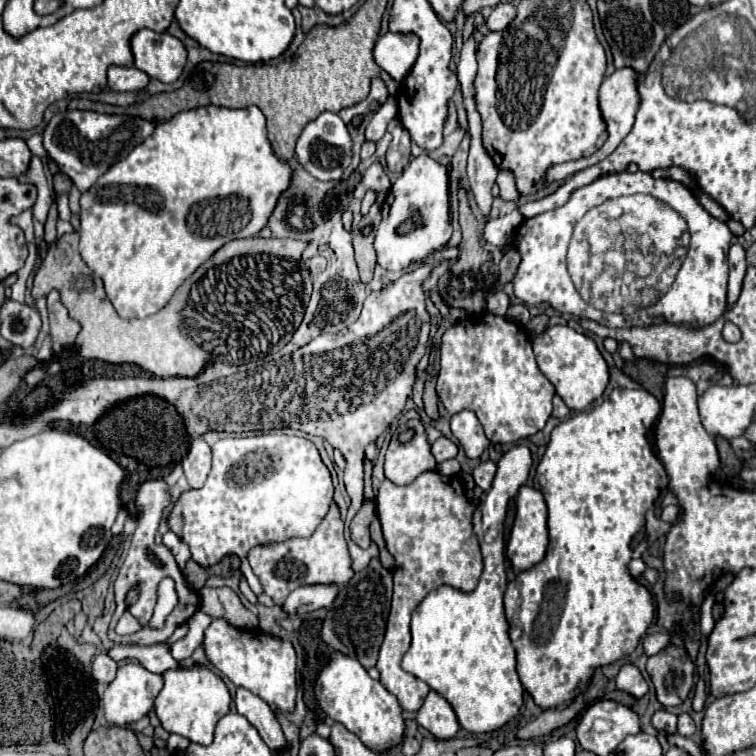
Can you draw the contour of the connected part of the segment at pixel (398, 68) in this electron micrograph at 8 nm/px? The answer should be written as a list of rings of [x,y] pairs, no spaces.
[[[387,32],[375,44],[375,62],[397,82],[405,78],[419,54],[419,38],[413,34]]]

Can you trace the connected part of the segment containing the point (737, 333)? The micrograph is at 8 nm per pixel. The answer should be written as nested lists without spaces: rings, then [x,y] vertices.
[[[726,322],[722,330],[722,336],[725,341],[735,343],[741,339],[741,331],[732,322]]]

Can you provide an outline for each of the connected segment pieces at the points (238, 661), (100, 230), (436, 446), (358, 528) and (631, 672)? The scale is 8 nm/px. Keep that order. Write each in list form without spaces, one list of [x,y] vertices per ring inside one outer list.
[[[215,618],[205,630],[205,652],[213,666],[217,666],[233,684],[251,690],[275,708],[295,708],[297,694],[297,668],[295,650],[291,642],[275,640],[261,630],[237,630],[225,620]]]
[[[209,104],[209,106],[203,106],[203,108],[179,112],[171,120],[157,124],[155,132],[147,140],[143,140],[139,146],[135,146],[129,152],[127,158],[123,158],[117,164],[113,164],[97,180],[95,186],[91,186],[87,192],[81,194],[81,212],[79,212],[79,220],[81,220],[79,234],[81,234],[81,240],[79,240],[79,254],[85,260],[85,264],[95,274],[99,274],[99,278],[103,280],[105,294],[111,300],[111,304],[115,306],[115,310],[117,310],[117,314],[121,318],[147,318],[147,316],[159,312],[169,302],[173,292],[189,278],[189,274],[193,274],[205,260],[209,260],[213,256],[213,252],[217,252],[225,242],[231,242],[235,238],[257,236],[259,230],[269,222],[269,218],[271,218],[271,214],[275,210],[275,202],[279,200],[279,194],[283,194],[283,190],[287,190],[287,186],[291,186],[293,174],[295,174],[295,168],[291,168],[287,162],[279,160],[273,154],[271,144],[267,140],[265,116],[263,116],[263,112],[257,106],[231,110],[231,108],[219,108],[219,106],[211,106]]]
[[[441,436],[441,438],[437,438],[437,440],[431,444],[431,454],[435,456],[437,462],[455,458],[455,456],[457,456],[457,444],[453,444],[449,438]]]
[[[363,502],[363,508],[351,520],[351,540],[359,546],[369,546],[369,524],[375,518],[375,502]]]
[[[623,664],[615,680],[617,680],[619,690],[625,690],[625,692],[633,694],[635,698],[641,698],[649,688],[643,674],[639,672],[639,668],[635,664]]]

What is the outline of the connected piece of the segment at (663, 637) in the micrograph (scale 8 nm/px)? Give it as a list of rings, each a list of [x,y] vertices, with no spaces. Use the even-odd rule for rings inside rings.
[[[675,632],[647,634],[647,636],[643,638],[643,648],[645,648],[645,654],[647,654],[647,656],[653,656],[653,654],[659,654],[661,650],[665,650],[665,648],[671,644],[673,634],[675,634]]]

